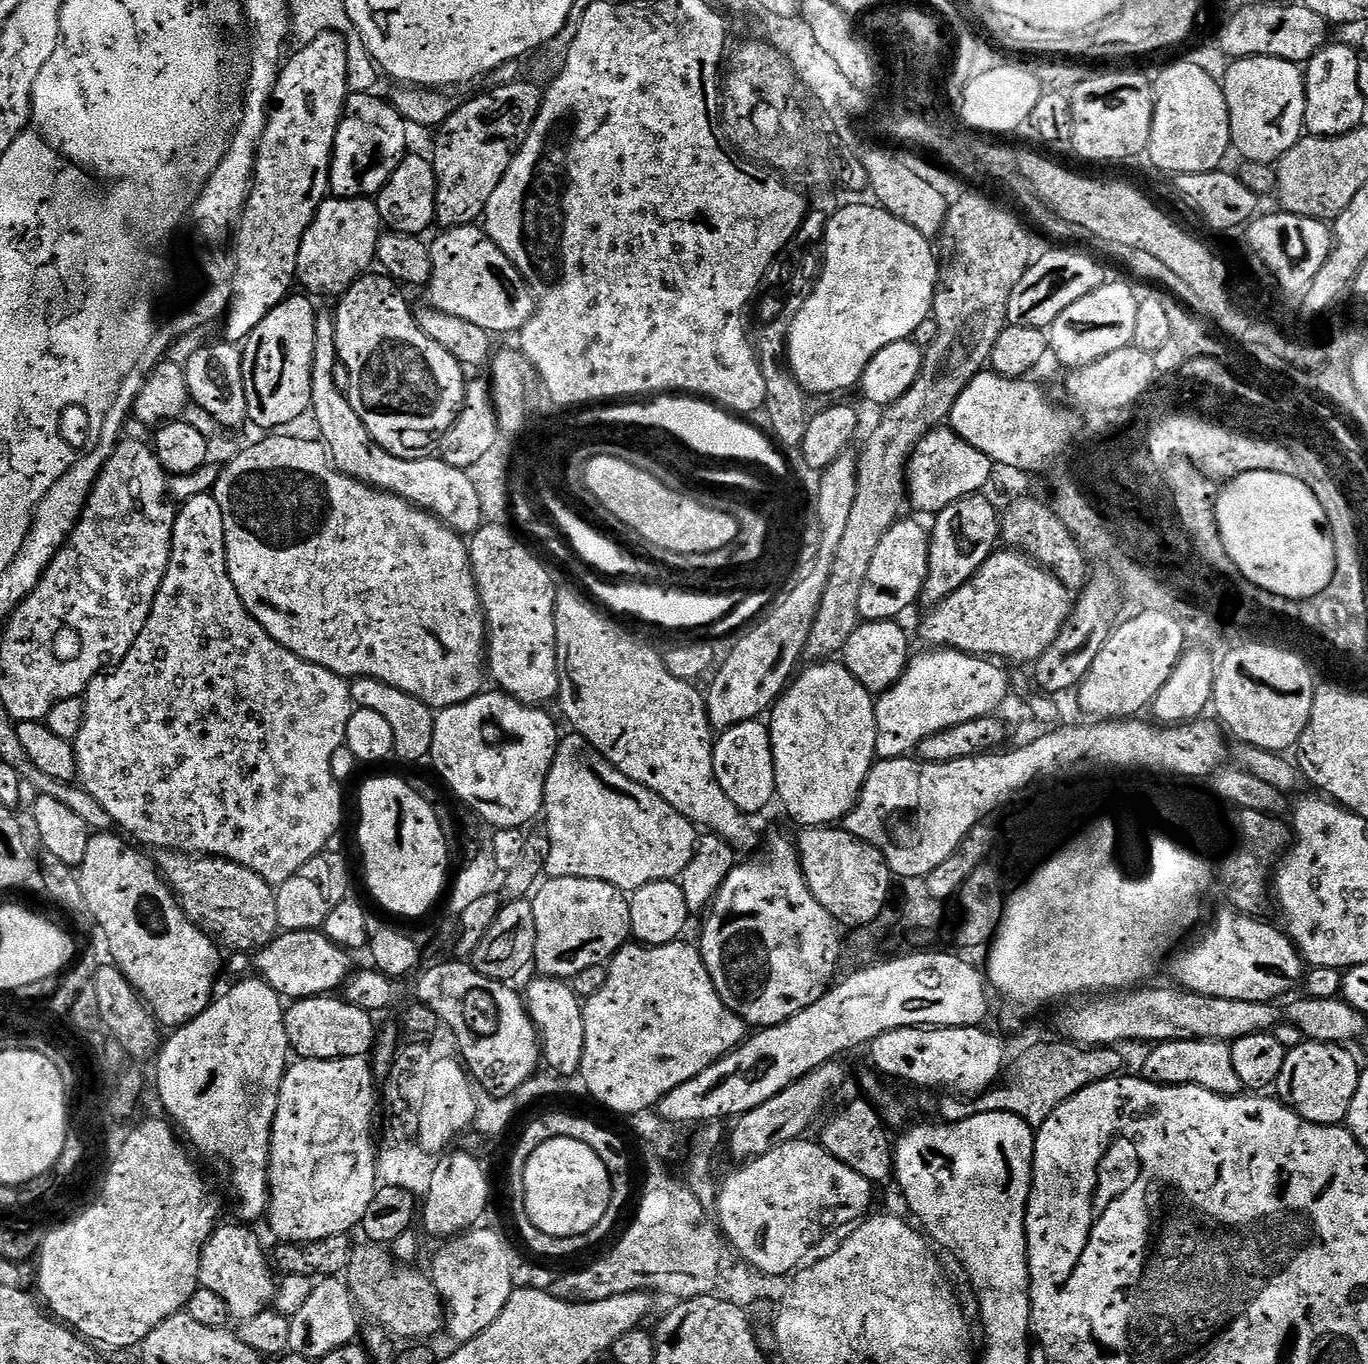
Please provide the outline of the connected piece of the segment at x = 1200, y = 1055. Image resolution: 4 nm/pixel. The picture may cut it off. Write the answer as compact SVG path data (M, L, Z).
M1165 1040L1153 1048L1156 1049L1144 1060L1142 1076L1145 1080L1153 1080L1156 1084L1193 1084L1223 1096L1239 1096L1245 1091L1242 1078L1238 1078L1238 1070L1234 1070L1231 1043L1222 1040Z

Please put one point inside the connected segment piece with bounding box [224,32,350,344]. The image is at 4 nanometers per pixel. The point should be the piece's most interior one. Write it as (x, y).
(292, 162)

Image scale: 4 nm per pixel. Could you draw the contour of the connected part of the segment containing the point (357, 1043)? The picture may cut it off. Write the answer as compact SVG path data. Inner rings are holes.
M328 994L300 998L289 1003L284 1014L288 1047L302 1060L367 1057L378 1040L378 1027L372 1020L375 1020L373 1013L348 1004L342 998Z

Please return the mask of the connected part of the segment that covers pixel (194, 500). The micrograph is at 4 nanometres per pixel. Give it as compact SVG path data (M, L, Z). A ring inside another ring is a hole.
M212 494L190 497L183 501L176 515L172 558L152 607L152 617L146 622L142 634L138 634L126 658L88 685L84 725L74 741L78 778L82 787L94 798L98 798L102 810L110 814L113 825L117 829L125 828L120 829L125 833L133 832L140 836L141 845L153 844L156 850L187 852L197 856L220 856L254 870L268 884L279 886L286 882L286 878L298 874L298 870L302 870L310 858L320 855L331 845L328 843L335 838L344 820L344 792L340 789L343 787L341 781L334 778L330 762L334 759L334 750L345 747L346 726L353 711L352 690L345 677L311 664L309 660L303 660L298 654L286 650L286 646L279 644L248 613L228 573L222 506Z

